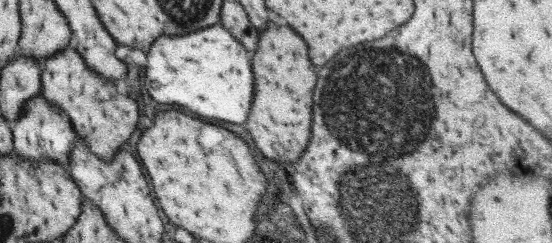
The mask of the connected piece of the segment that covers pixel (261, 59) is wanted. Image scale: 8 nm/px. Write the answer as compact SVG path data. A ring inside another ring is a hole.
M270 22L264 32L260 32L258 48L251 56L251 67L254 75L254 106L250 108L250 118L246 120L248 132L254 138L260 152L268 158L290 162L290 168L301 157L311 137L313 98L312 90L316 86L316 68L312 66L308 58L308 46L306 42L292 32L288 26L278 26L276 22Z

